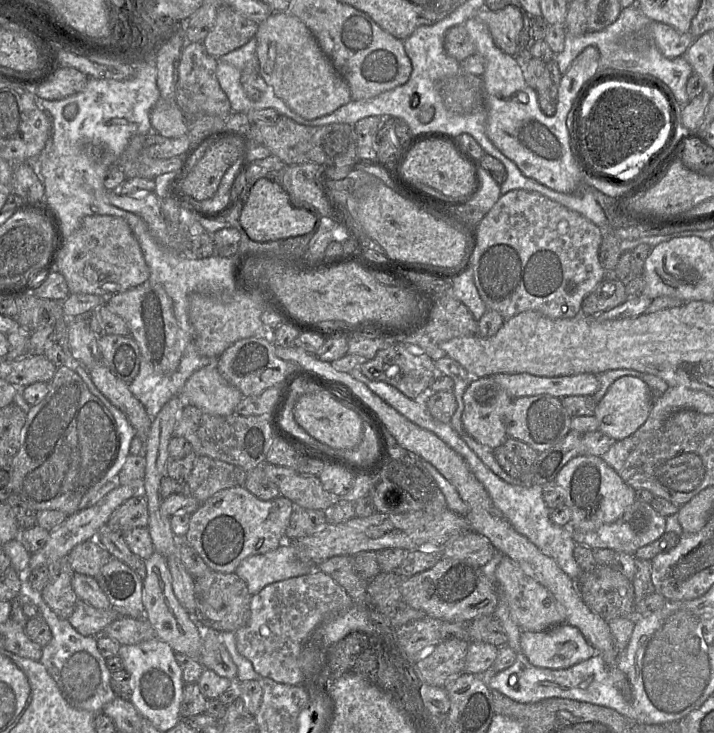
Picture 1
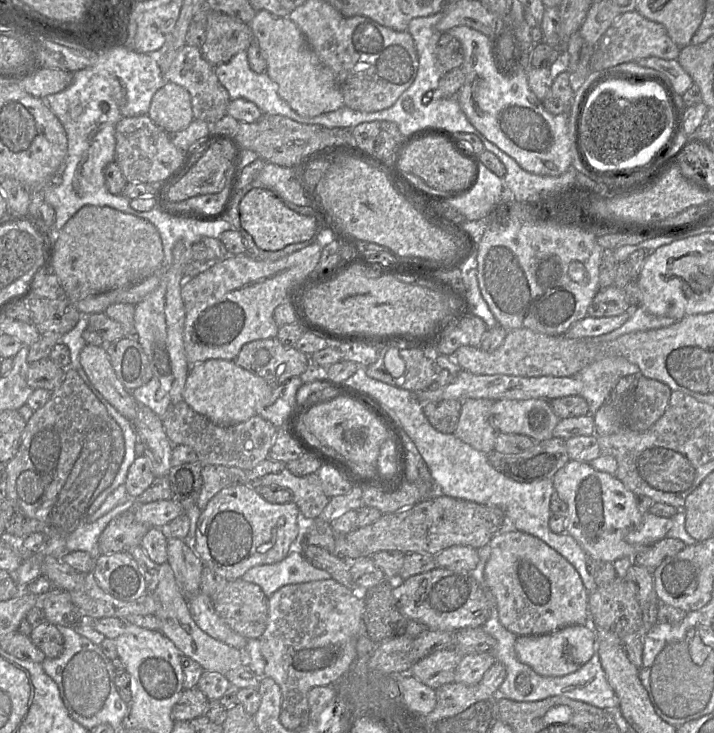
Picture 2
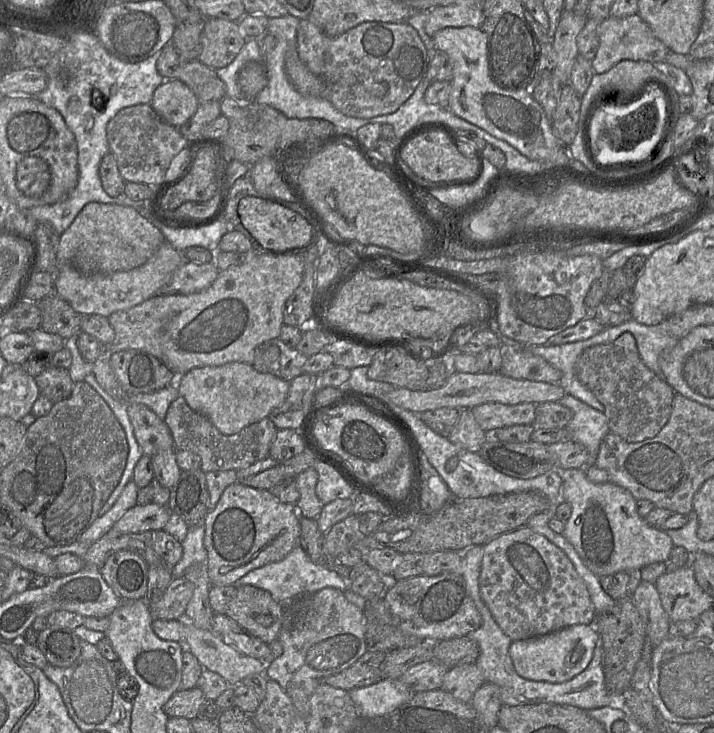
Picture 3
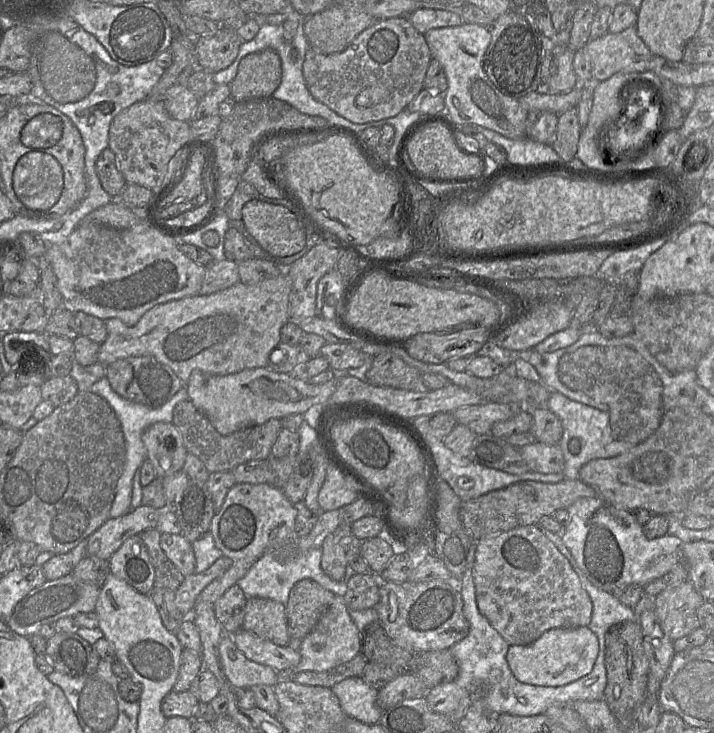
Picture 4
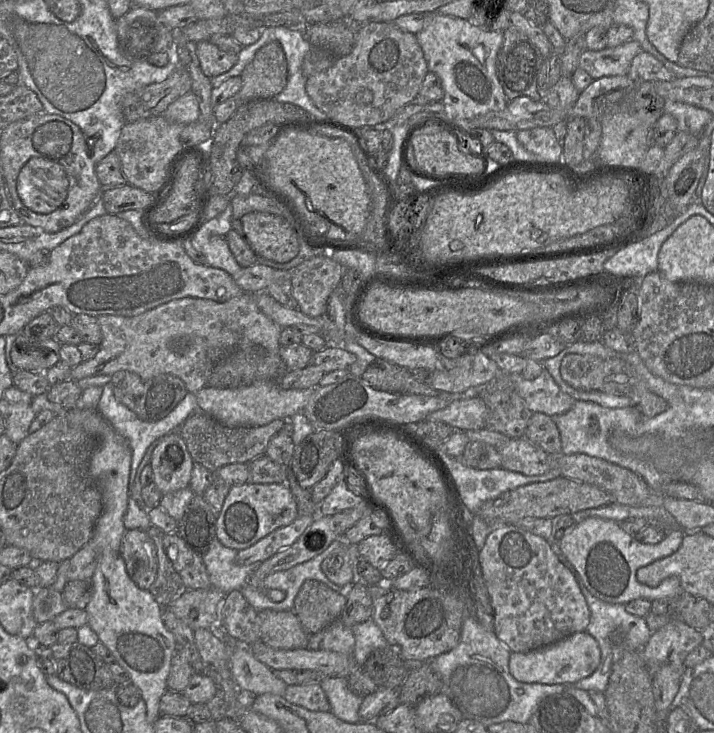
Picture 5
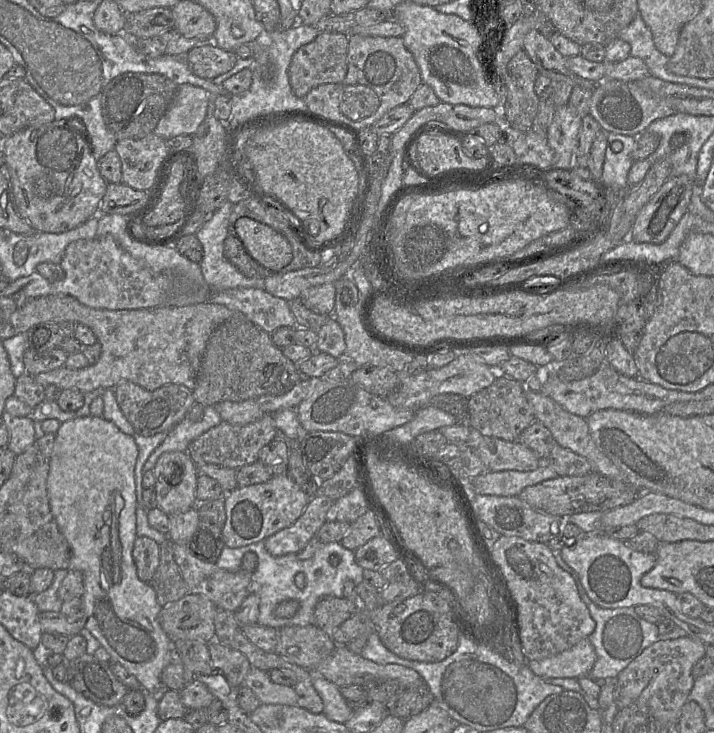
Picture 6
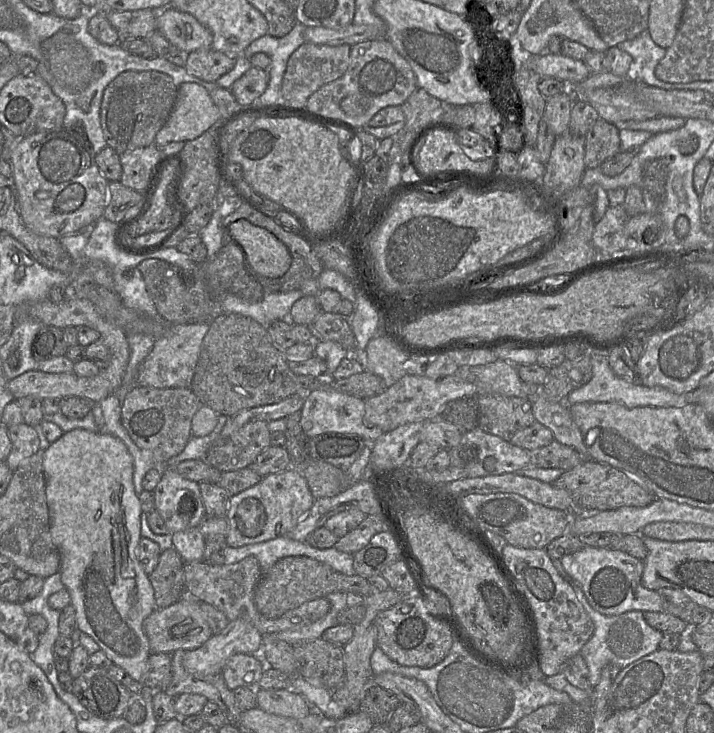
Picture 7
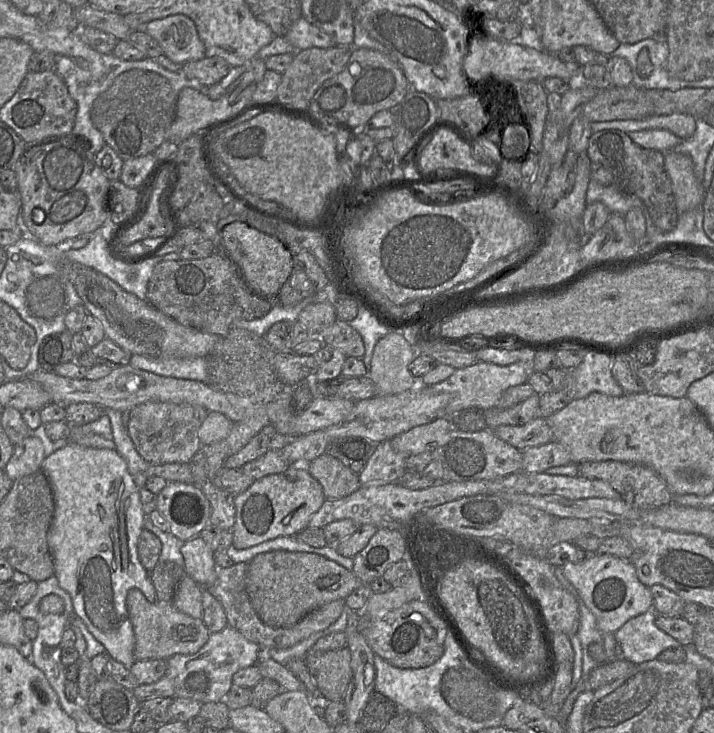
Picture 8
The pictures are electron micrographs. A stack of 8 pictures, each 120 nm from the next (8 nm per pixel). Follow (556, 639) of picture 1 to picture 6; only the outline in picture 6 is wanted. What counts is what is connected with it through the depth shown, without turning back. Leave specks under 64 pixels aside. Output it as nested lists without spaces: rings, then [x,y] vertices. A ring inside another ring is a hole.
[[[588,638],[571,648],[541,660],[527,661],[529,669],[540,678],[575,678],[589,675],[596,661],[596,652]]]

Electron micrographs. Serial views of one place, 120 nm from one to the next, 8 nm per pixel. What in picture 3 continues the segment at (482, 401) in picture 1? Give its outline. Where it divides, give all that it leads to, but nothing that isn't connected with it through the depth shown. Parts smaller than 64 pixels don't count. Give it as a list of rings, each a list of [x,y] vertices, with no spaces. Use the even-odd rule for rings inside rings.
[[[463,409],[448,439],[457,446],[478,453],[487,439],[487,433],[476,422],[471,409]]]

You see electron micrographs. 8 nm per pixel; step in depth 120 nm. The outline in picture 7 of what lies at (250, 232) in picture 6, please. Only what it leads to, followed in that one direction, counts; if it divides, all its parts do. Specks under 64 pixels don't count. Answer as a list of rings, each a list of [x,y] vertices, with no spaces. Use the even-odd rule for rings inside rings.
[[[246,219],[229,225],[233,242],[242,245],[249,266],[258,275],[279,278],[290,268],[292,257],[287,246],[273,233]]]

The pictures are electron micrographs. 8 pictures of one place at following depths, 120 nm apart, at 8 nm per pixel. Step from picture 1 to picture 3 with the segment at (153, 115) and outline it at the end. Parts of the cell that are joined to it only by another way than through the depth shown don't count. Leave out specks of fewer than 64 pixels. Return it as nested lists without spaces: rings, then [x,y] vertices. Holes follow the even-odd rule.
[[[164,79],[154,91],[150,105],[167,124],[180,128],[196,112],[199,102],[191,88],[177,79]]]

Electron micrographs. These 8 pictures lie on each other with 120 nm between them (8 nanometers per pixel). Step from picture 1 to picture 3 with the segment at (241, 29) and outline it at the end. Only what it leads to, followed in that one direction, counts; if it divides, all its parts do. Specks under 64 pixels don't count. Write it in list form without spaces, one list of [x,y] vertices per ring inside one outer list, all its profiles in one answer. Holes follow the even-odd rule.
[[[204,18],[198,59],[212,69],[223,68],[235,59],[245,42],[238,21]]]

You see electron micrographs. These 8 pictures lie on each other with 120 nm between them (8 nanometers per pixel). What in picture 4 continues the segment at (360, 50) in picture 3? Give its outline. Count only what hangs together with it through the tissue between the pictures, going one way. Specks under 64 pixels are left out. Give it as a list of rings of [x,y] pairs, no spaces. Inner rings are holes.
[[[408,16],[376,20],[363,30],[342,52],[322,54],[312,47],[306,51],[303,75],[311,95],[345,119],[363,124],[394,117],[424,88],[424,79],[432,59],[424,34],[412,25]]]

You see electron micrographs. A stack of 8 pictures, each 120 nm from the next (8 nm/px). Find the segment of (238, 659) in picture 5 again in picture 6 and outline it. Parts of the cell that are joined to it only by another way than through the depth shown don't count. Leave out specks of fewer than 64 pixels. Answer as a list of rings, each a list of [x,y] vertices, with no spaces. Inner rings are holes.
[[[251,667],[241,686],[248,687],[261,704],[298,706],[298,695],[292,686],[274,683],[268,672]]]

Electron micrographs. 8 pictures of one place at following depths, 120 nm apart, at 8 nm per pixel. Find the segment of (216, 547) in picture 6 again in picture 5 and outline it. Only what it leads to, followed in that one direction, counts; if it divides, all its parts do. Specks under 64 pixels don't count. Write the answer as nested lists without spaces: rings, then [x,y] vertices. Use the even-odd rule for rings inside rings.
[[[194,494],[178,521],[176,533],[192,551],[204,555],[216,538],[216,513],[203,495]]]

